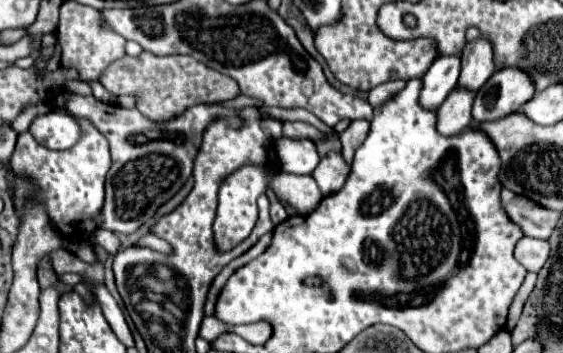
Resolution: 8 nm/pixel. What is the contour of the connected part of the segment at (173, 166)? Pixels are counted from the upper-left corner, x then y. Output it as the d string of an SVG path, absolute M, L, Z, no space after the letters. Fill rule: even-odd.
M71 95L67 111L71 115L85 117L87 121L91 121L97 127L97 131L101 131L109 141L113 165L105 181L105 203L95 223L99 229L109 229L125 235L137 231L145 221L149 221L155 209L163 205L167 199L171 199L191 177L193 163L201 147L203 131L209 127L213 119L223 119L233 129L239 129L243 125L243 119L237 115L237 109L221 105L191 107L191 111L185 111L185 115L179 115L177 119L165 125L145 119L145 115L141 115L135 109L121 109L119 105L89 101L89 97L83 95ZM147 133L151 133L151 137L133 137Z

